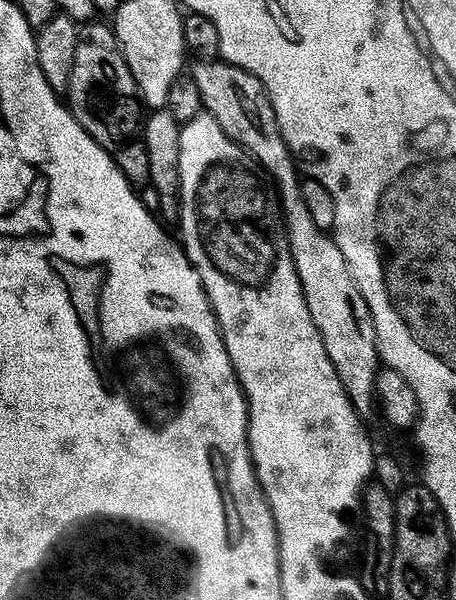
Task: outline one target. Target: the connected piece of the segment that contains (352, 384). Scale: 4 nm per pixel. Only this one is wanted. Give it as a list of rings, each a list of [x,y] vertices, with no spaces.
[[[200,59],[195,64],[190,69],[190,75],[194,83],[198,83],[204,112],[216,120],[218,127],[226,131],[231,141],[243,147],[244,152],[260,166],[274,186],[294,271],[298,275],[310,319],[314,319],[314,327],[318,327],[322,347],[326,347],[326,355],[330,355],[330,363],[334,363],[334,371],[338,371],[338,379],[352,408],[359,417],[368,419],[378,409],[376,374],[382,365],[380,351],[376,348],[372,312],[335,236],[314,223],[306,207],[306,199],[302,199],[302,177],[298,172],[298,162],[284,142],[274,107],[270,103],[270,95],[253,73],[237,65],[230,65],[223,59]]]

